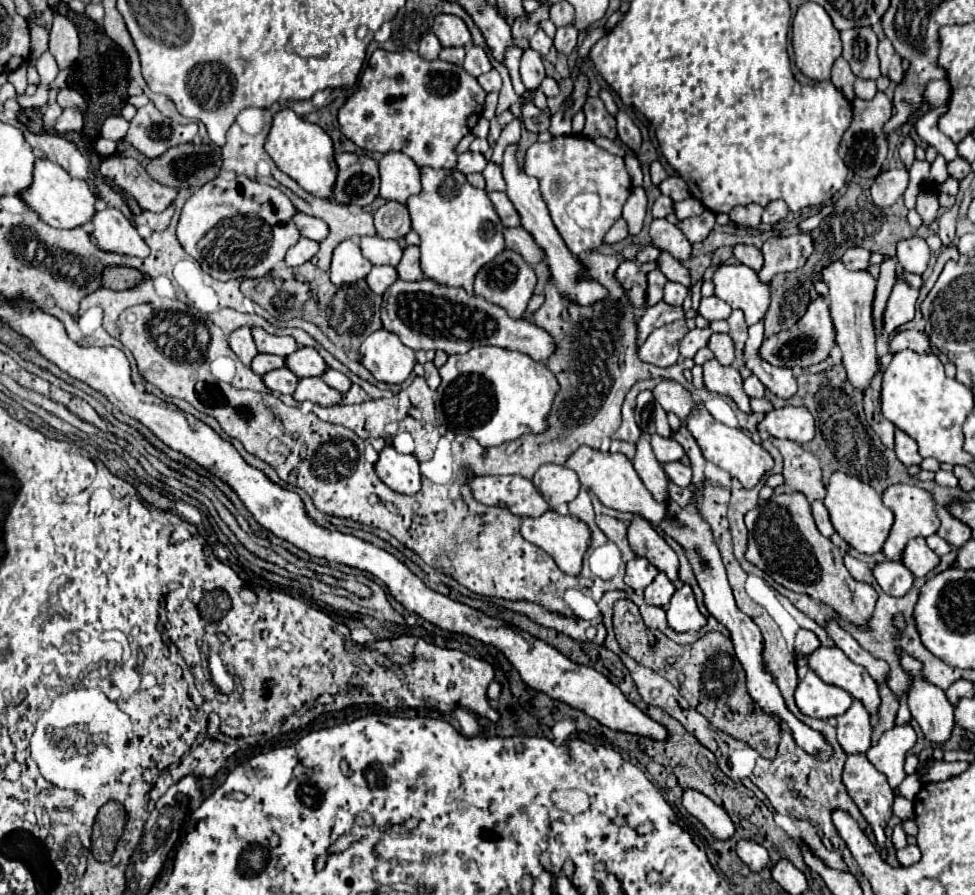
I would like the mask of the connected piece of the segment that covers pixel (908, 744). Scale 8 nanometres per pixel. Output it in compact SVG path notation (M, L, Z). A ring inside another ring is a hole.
M903 724L895 726L893 730L887 730L877 742L877 746L871 746L867 758L881 774L887 776L891 788L897 788L907 778L903 770L903 760L905 754L913 748L915 740L917 736L911 724Z

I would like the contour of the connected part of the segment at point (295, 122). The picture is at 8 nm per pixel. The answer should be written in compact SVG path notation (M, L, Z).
M291 108L279 110L271 120L271 130L265 140L265 152L271 156L275 166L291 176L301 188L319 198L333 194L333 182L337 176L337 164L333 158L333 142L323 128L299 118Z

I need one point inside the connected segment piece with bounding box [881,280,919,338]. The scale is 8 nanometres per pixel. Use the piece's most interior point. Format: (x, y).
(900, 309)

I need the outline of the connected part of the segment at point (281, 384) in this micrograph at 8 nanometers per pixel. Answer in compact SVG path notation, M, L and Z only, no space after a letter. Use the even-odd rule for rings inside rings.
M285 368L285 370L273 370L273 372L265 374L263 382L269 390L273 390L277 394L293 394L299 378L289 368Z

